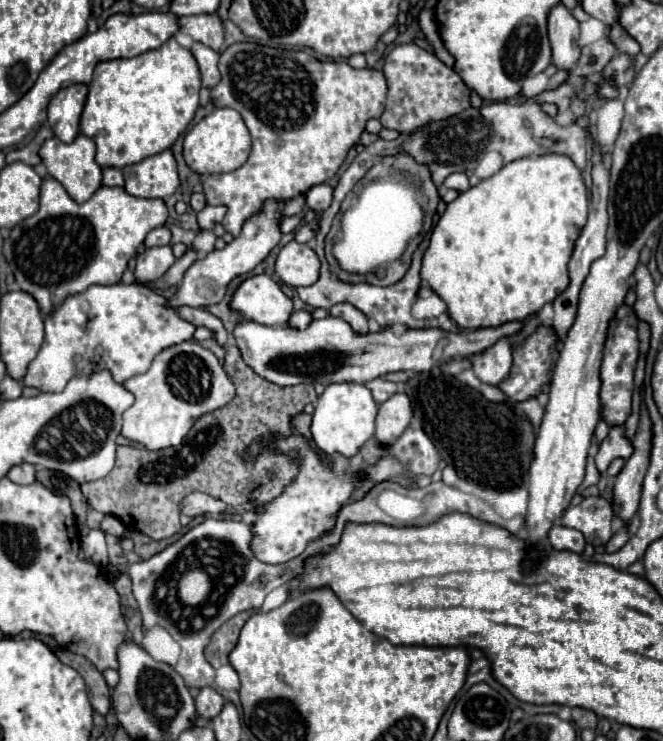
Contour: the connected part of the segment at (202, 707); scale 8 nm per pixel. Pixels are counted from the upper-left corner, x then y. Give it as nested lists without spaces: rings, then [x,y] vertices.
[[[209,686],[201,688],[199,694],[197,694],[197,698],[195,698],[197,714],[203,716],[203,718],[215,718],[215,716],[221,712],[223,704],[225,704],[223,696],[221,696],[217,690],[209,688]]]

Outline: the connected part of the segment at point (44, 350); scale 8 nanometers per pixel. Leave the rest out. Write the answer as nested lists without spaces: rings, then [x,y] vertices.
[[[97,284],[81,294],[69,296],[47,316],[43,346],[29,364],[21,384],[39,392],[61,392],[67,380],[79,372],[91,374],[107,368],[119,384],[135,374],[147,372],[151,360],[163,348],[191,340],[195,332],[193,324],[181,320],[177,312],[163,308],[163,304],[167,304],[167,298],[139,284]]]

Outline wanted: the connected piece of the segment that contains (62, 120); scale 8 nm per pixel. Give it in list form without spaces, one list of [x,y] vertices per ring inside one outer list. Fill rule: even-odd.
[[[73,84],[69,88],[59,90],[51,104],[47,106],[47,118],[53,134],[61,142],[73,142],[79,134],[79,118],[85,106],[87,86]]]

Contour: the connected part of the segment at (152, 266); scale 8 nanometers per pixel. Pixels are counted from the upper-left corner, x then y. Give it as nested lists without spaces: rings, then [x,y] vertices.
[[[169,244],[147,248],[143,254],[137,256],[135,278],[137,282],[157,280],[159,276],[163,276],[163,272],[167,272],[173,266],[173,262],[175,262],[175,256]]]

